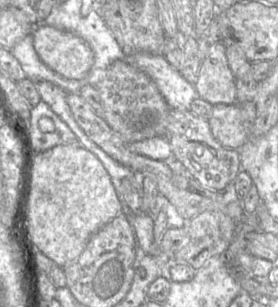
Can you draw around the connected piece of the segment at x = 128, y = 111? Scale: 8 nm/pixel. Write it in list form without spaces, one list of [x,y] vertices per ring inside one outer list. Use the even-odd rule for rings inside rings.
[[[116,60],[104,70],[104,78],[96,88],[104,110],[104,119],[126,142],[155,136],[165,137],[174,158],[204,187],[223,191],[241,170],[239,150],[224,147],[213,135],[209,121],[191,110],[169,107],[155,83],[143,71],[127,61]]]

